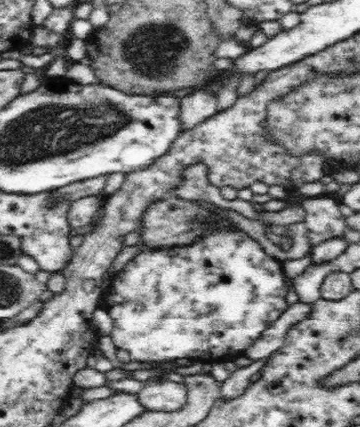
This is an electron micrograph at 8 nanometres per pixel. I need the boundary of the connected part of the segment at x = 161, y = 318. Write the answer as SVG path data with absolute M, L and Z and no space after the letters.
M213 233L207 235L203 241L192 244L165 244L164 246L153 246L151 249L145 249L141 254L133 255L133 259L123 265L123 268L115 273L111 279L110 288L106 295L102 297L101 304L105 307L107 313L114 321L112 328L112 341L117 348L125 349L129 352L130 358L135 363L143 363L144 373L141 370L141 376L150 381L169 381L169 372L167 365L183 359L191 359L194 362L205 361L205 363L221 363L229 361L235 357L245 356L248 351L257 343L257 339L269 329L271 323L275 323L281 315L289 309L291 303L287 298L289 287L287 287L287 276L283 272L283 263L278 259L267 255L264 249L250 238L247 234L242 233Z

